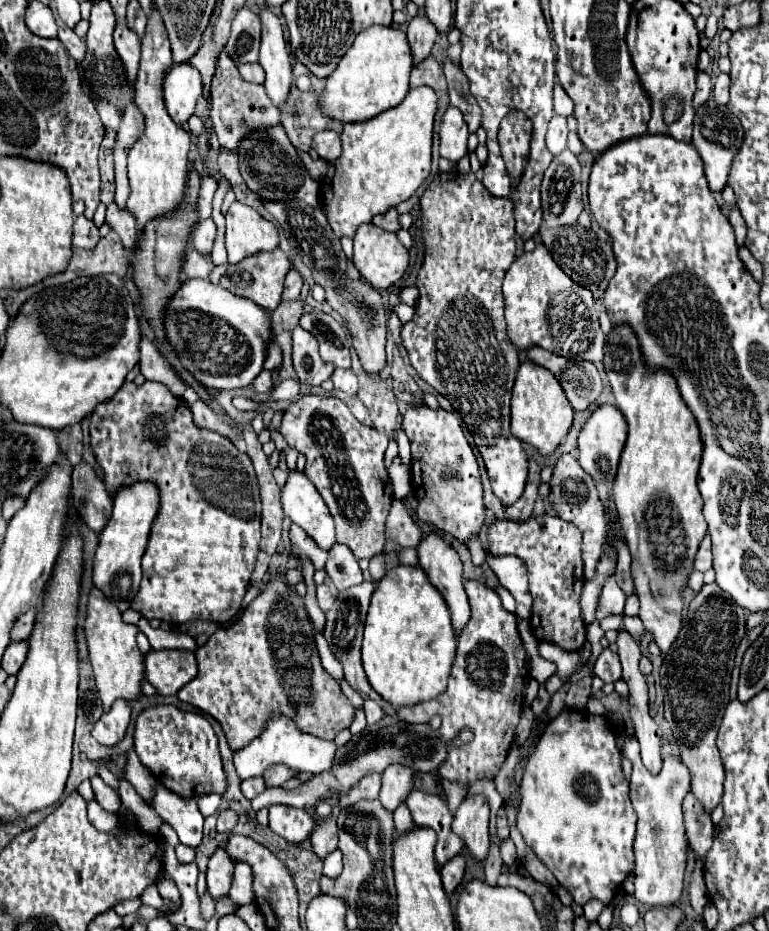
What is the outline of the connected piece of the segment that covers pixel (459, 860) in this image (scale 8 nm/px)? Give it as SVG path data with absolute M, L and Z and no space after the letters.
M462 855L454 857L450 863L446 863L442 869L440 869L440 875L442 875L442 885L444 885L444 891L450 895L456 891L456 887L462 883L464 879L464 869L466 869L466 861Z

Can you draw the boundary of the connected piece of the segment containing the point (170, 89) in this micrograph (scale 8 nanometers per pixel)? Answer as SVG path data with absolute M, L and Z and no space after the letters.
M176 65L166 75L166 87L164 87L164 101L168 115L178 123L184 125L192 115L194 107L202 95L202 77L200 73L188 65Z

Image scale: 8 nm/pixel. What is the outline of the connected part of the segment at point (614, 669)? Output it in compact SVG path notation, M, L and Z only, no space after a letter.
M604 649L594 665L594 675L598 675L604 683L614 683L622 677L622 669L618 663L618 655L612 649Z

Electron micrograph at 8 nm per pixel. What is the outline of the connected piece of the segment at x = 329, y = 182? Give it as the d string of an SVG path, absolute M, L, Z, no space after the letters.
M416 87L398 107L366 123L344 125L342 155L328 165L328 175L320 181L322 211L336 237L354 237L358 225L412 197L430 175L436 101L434 89Z

